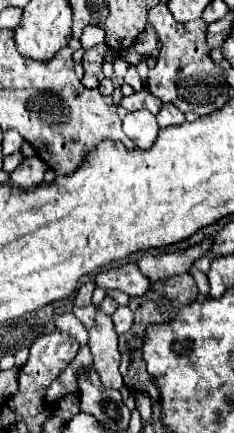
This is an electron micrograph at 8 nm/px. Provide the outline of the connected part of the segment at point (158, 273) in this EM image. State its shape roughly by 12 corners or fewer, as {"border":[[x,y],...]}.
{"border":[[205,239],[189,249],[143,255],[137,267],[151,283],[189,271],[211,249]]}

